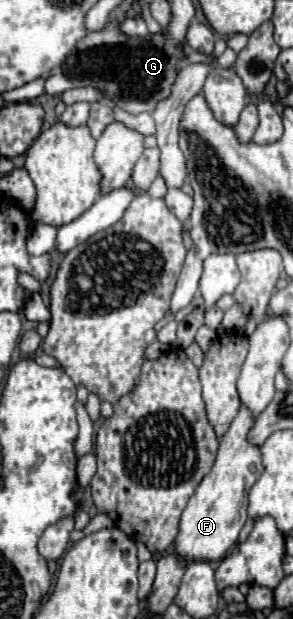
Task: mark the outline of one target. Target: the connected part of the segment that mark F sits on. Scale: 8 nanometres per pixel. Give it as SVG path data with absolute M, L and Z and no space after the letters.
M243 406L219 442L219 452L211 472L203 478L203 482L191 496L187 508L183 510L179 532L173 542L175 554L179 556L179 564L191 564L193 560L217 562L225 556L231 546L237 544L237 536L247 520L249 488L257 482L257 476L261 476L263 472L261 450L247 442L247 432L253 422L255 418Z

